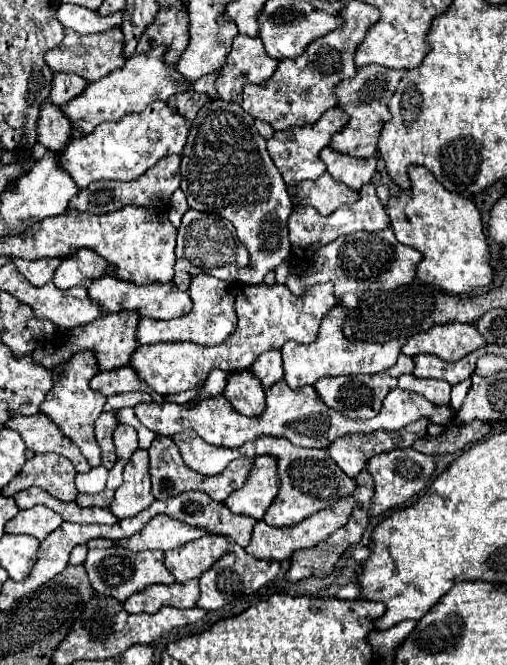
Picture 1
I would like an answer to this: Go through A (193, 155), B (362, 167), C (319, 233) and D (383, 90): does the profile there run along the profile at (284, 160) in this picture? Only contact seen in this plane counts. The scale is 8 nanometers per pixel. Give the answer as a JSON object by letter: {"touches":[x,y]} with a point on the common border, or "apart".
{"A":{"touches":[275,165]},"B":{"touches":[322,158]},"C":"apart","D":{"touches":[344,126]}}

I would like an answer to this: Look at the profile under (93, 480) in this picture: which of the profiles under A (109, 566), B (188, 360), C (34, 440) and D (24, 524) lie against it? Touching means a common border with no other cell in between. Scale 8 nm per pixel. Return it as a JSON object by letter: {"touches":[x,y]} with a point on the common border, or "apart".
{"A":"apart","B":"apart","C":{"touches":[85,472]},"D":"apart"}

